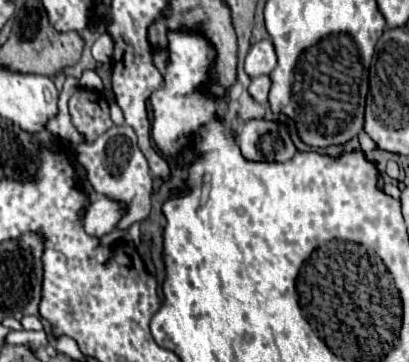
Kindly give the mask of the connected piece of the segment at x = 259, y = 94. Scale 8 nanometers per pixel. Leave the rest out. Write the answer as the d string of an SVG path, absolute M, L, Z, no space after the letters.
M258 76L258 78L254 78L252 84L250 84L250 94L252 94L252 98L254 98L256 102L260 102L260 104L266 104L266 102L268 102L270 86L272 86L270 76Z

